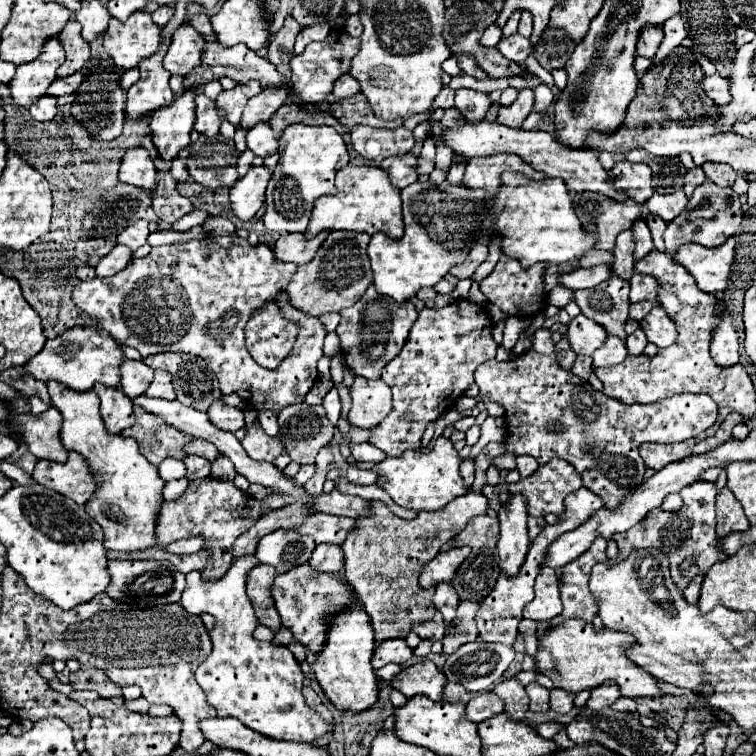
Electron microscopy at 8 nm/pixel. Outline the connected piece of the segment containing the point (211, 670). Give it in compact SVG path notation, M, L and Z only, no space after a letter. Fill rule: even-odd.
M244 555L234 561L230 571L216 583L204 583L198 571L186 575L186 589L182 593L182 607L188 613L200 615L210 613L216 617L216 627L210 633L214 649L204 663L196 669L196 681L206 693L208 703L220 715L234 715L246 727L278 741L296 741L312 743L326 731L330 725L312 711L302 697L304 675L294 659L294 655L274 643L262 643L252 637L258 619L254 615L252 603L246 595L246 577L248 569L260 565L254 555ZM268 719L282 719L284 725L270 725Z

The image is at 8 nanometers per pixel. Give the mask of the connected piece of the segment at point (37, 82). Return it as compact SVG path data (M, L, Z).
M58 39L46 41L42 55L36 61L18 65L16 77L10 83L12 99L16 105L30 107L34 101L44 97L50 83L56 79L56 69L64 63L64 49Z

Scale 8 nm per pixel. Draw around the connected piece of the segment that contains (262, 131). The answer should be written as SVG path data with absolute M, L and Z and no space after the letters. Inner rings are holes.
M258 123L254 129L250 129L246 135L246 143L248 143L248 149L262 159L278 151L278 141L268 123Z

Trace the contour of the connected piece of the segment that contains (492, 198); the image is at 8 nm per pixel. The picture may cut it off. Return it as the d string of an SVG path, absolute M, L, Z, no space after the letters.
M506 171L502 175L502 187L498 193L488 195L486 191L476 191L466 185L454 185L450 181L444 181L440 185L418 185L420 181L400 189L402 195L402 213L404 213L404 237L391 239L384 233L376 233L371 236L368 243L368 257L374 271L374 287L380 291L380 295L392 297L394 301L402 303L416 295L420 287L432 287L436 285L450 267L462 263L468 255L468 251L476 243L490 243L490 239L496 235L500 237L500 249L510 259L516 259L522 267L532 267L538 261L546 263L568 263L578 261L586 251L594 249L596 235L582 231L580 221L574 213L572 199L568 195L568 189L562 179L546 177L542 181L532 181L520 173Z

